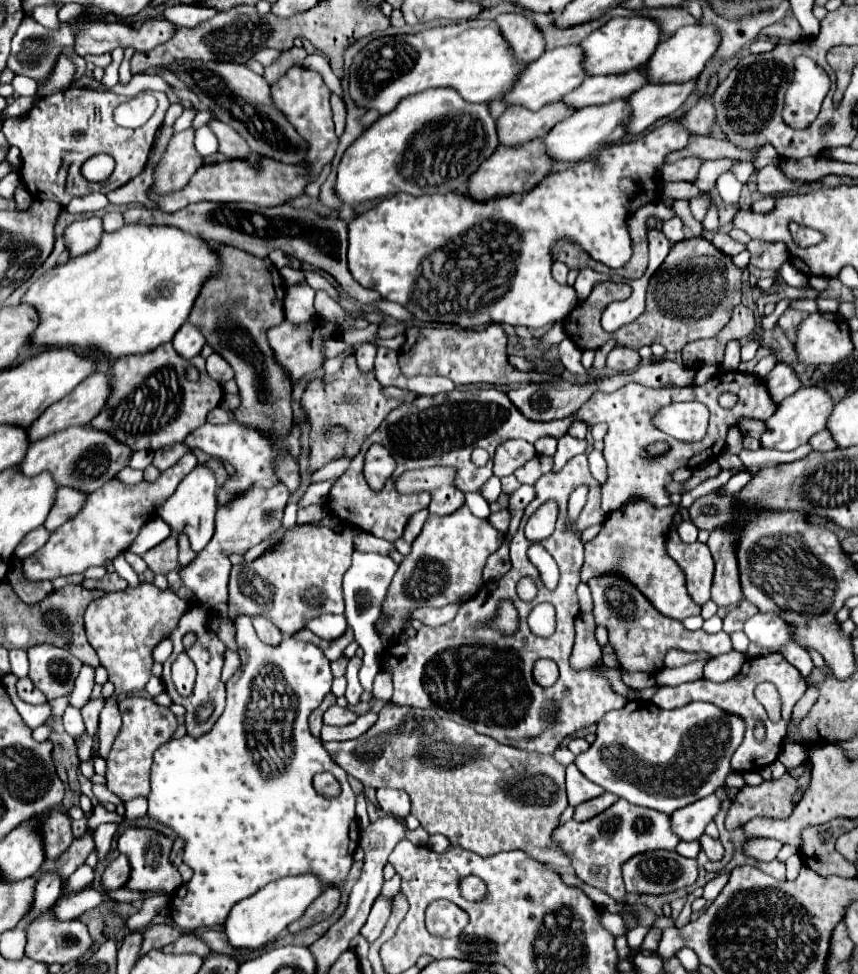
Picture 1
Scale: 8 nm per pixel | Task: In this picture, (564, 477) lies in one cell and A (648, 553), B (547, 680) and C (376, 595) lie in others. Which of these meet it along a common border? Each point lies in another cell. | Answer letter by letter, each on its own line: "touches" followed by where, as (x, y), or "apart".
A: touches (583, 561)
B: touches (557, 669)
C: touches (381, 659)

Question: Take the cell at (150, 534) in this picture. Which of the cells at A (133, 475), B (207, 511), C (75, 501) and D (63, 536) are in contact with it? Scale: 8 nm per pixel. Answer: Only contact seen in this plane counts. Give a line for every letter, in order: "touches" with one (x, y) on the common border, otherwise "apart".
A: apart
B: touches (165, 522)
C: apart
D: touches (140, 529)

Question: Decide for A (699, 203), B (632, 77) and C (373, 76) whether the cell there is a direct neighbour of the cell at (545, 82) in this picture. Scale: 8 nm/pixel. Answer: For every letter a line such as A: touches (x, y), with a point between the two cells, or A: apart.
A: apart
B: touches (574, 89)
C: touches (514, 86)

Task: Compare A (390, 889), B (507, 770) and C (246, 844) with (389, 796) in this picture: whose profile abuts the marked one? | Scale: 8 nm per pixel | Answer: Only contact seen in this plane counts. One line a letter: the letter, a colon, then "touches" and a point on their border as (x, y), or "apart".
A: apart
B: touches (401, 789)
C: apart

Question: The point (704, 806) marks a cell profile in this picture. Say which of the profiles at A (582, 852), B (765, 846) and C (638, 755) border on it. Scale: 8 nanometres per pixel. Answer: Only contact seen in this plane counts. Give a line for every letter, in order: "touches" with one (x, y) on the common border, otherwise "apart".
A: touches (673, 830)
B: apart
C: touches (692, 802)

